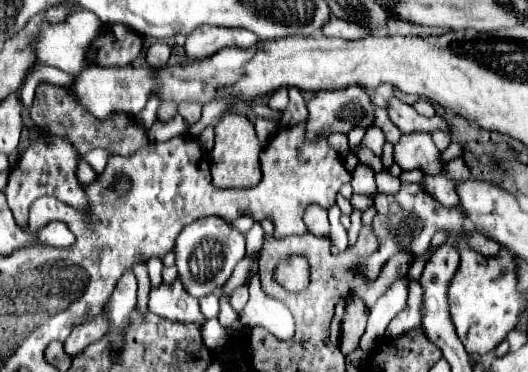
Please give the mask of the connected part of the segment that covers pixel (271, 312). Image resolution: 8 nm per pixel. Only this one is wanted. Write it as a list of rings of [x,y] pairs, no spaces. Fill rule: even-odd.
[[[255,270],[249,278],[249,302],[241,312],[241,324],[245,326],[265,326],[277,338],[291,338],[295,332],[295,322],[291,312],[277,300],[267,298],[259,286],[259,272]]]

